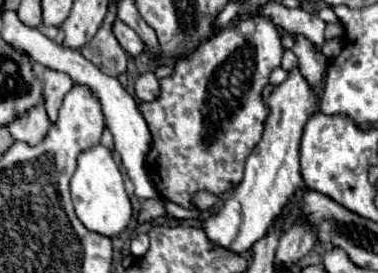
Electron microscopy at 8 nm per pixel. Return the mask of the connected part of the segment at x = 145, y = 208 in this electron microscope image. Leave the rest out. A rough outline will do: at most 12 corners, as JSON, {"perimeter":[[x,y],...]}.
{"perimeter":[[159,199],[143,201],[137,223],[149,223],[165,215]]}

